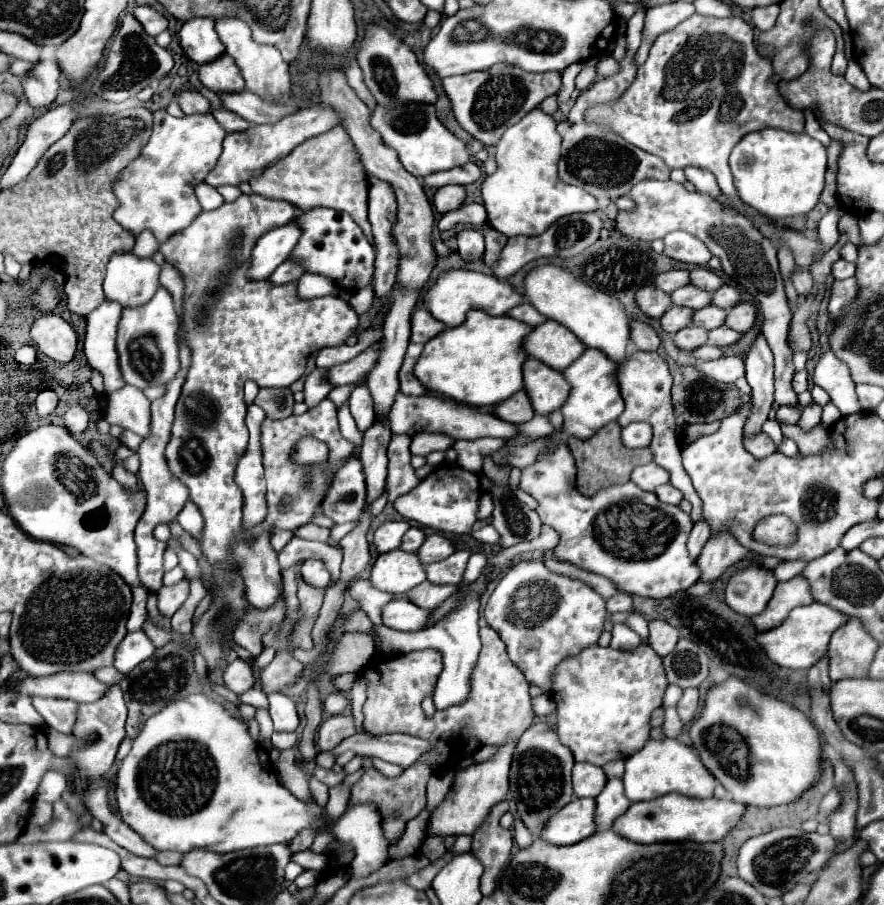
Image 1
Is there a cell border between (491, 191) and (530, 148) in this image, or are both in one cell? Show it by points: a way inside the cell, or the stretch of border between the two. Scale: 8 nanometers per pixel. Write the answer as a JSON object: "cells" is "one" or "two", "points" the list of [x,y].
{"cells":"one","points":[[514,169]]}

